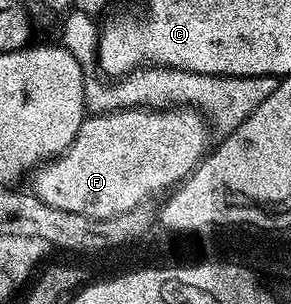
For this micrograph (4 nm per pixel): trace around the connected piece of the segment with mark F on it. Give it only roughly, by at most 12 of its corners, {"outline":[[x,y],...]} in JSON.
{"outline":[[195,108],[82,122],[33,170],[48,207],[107,221],[206,156]]}

